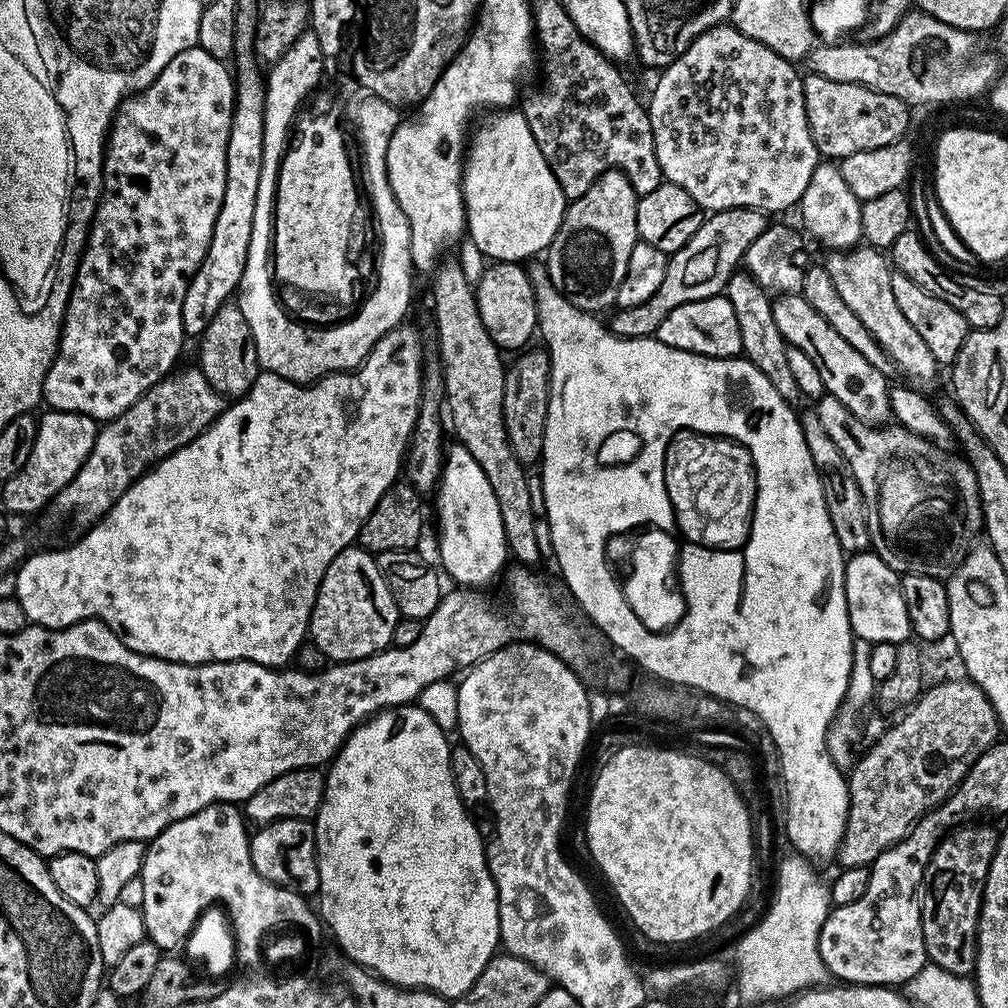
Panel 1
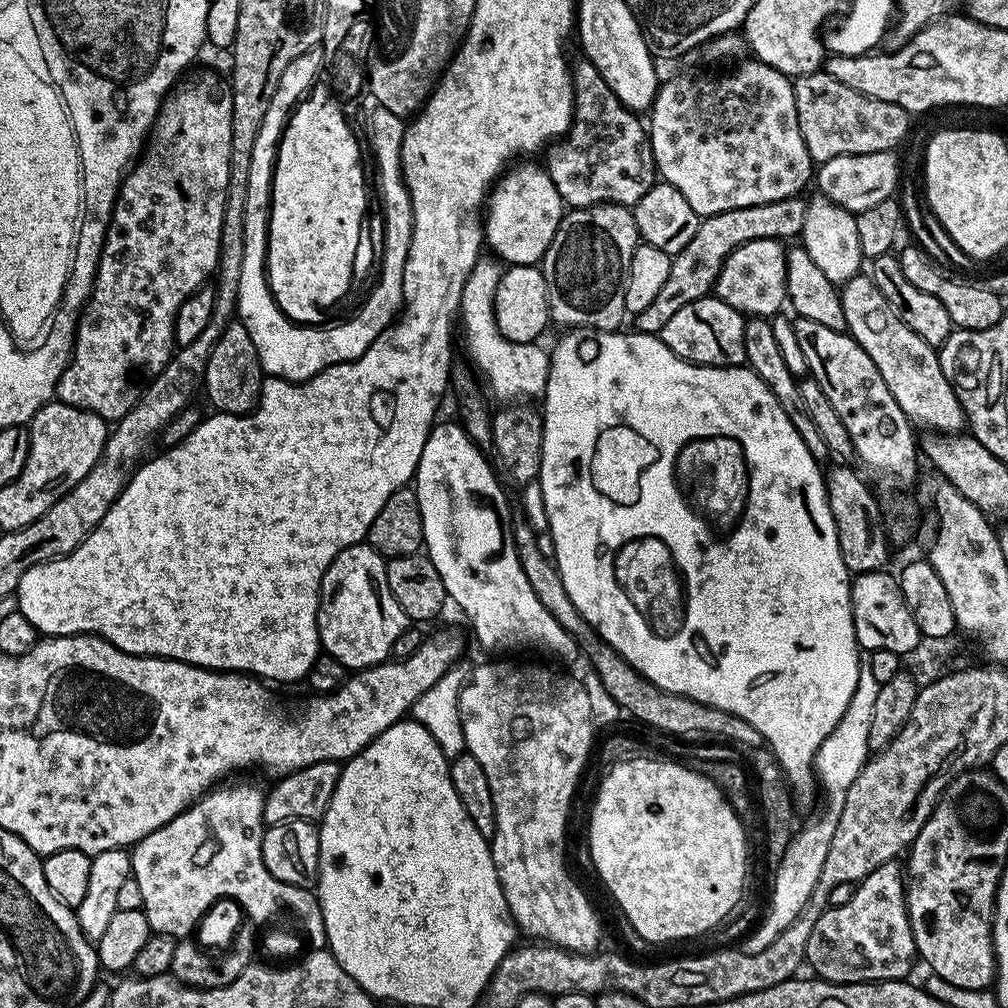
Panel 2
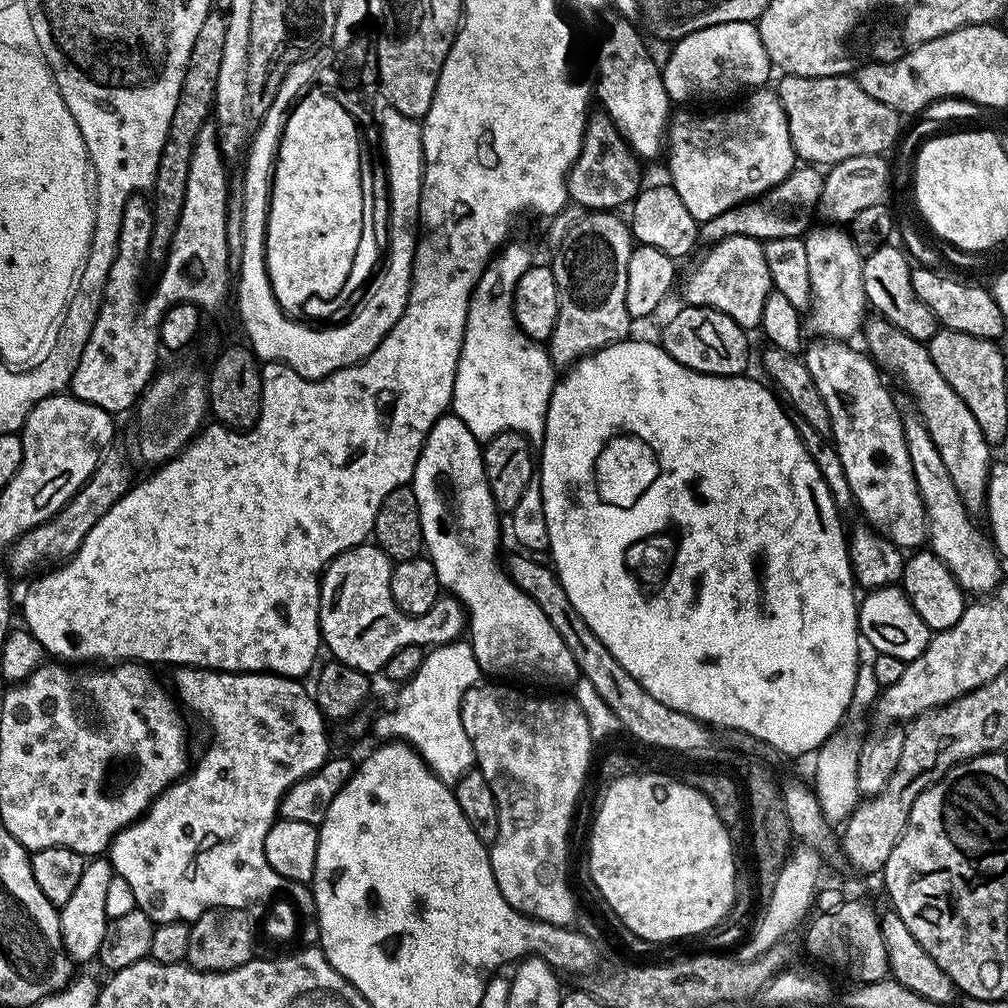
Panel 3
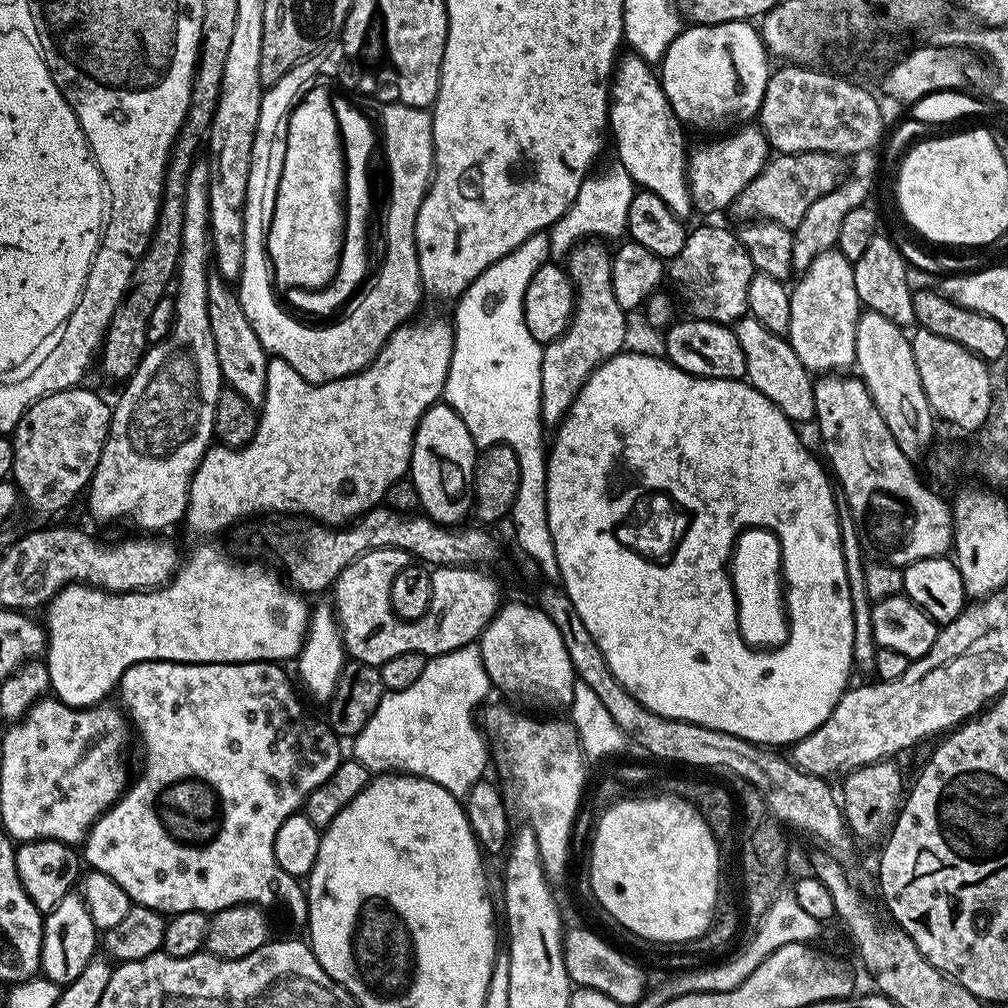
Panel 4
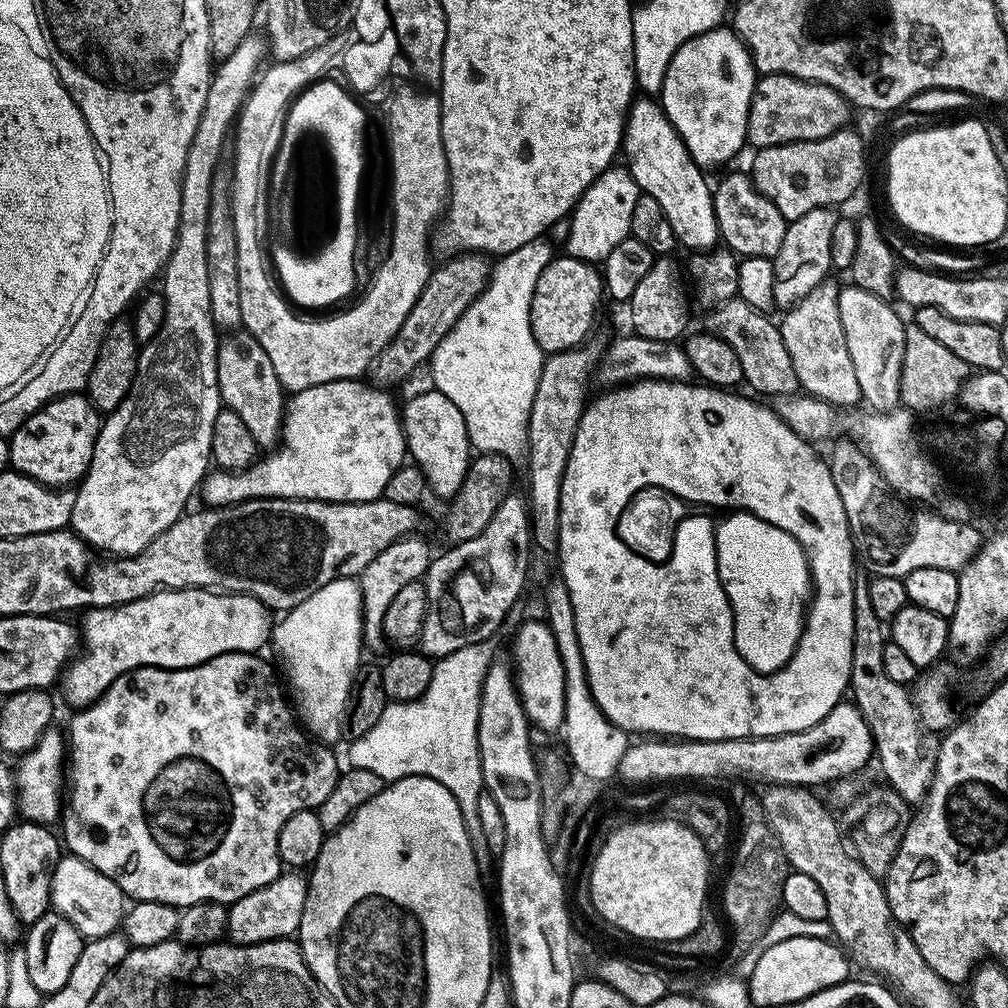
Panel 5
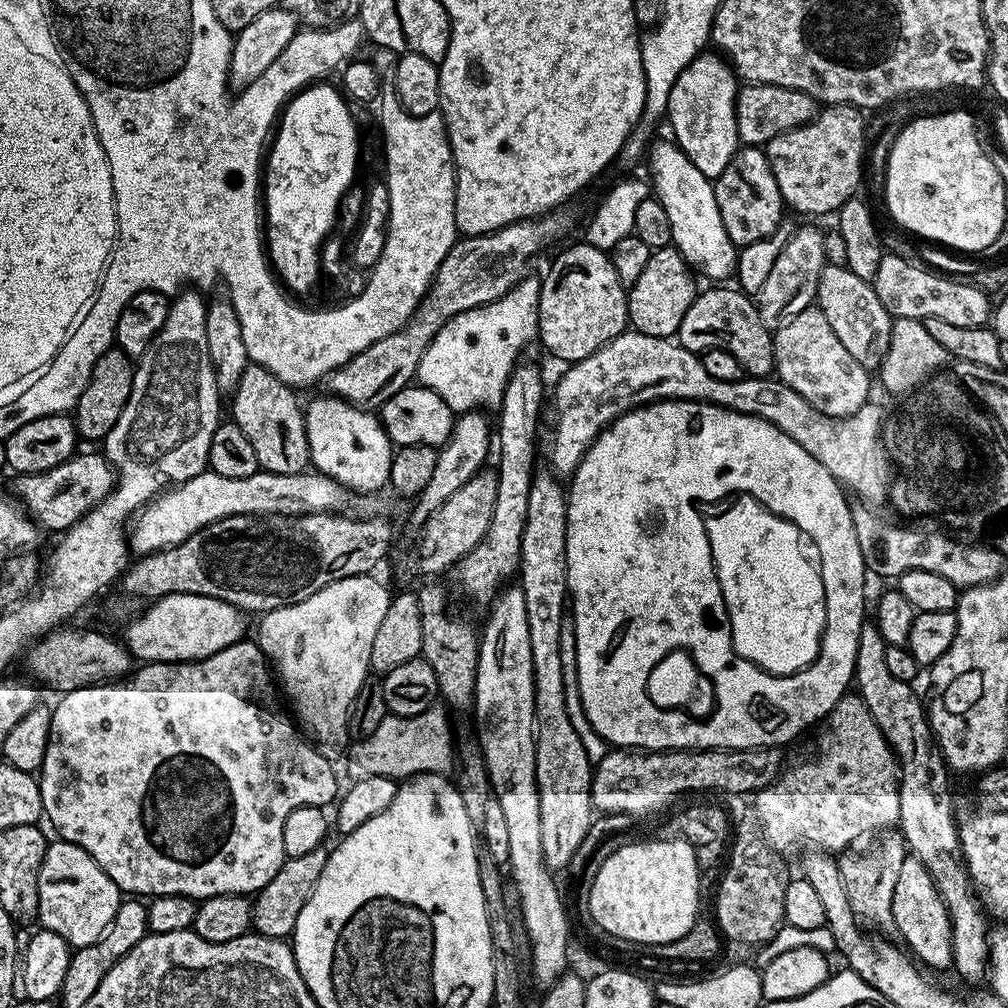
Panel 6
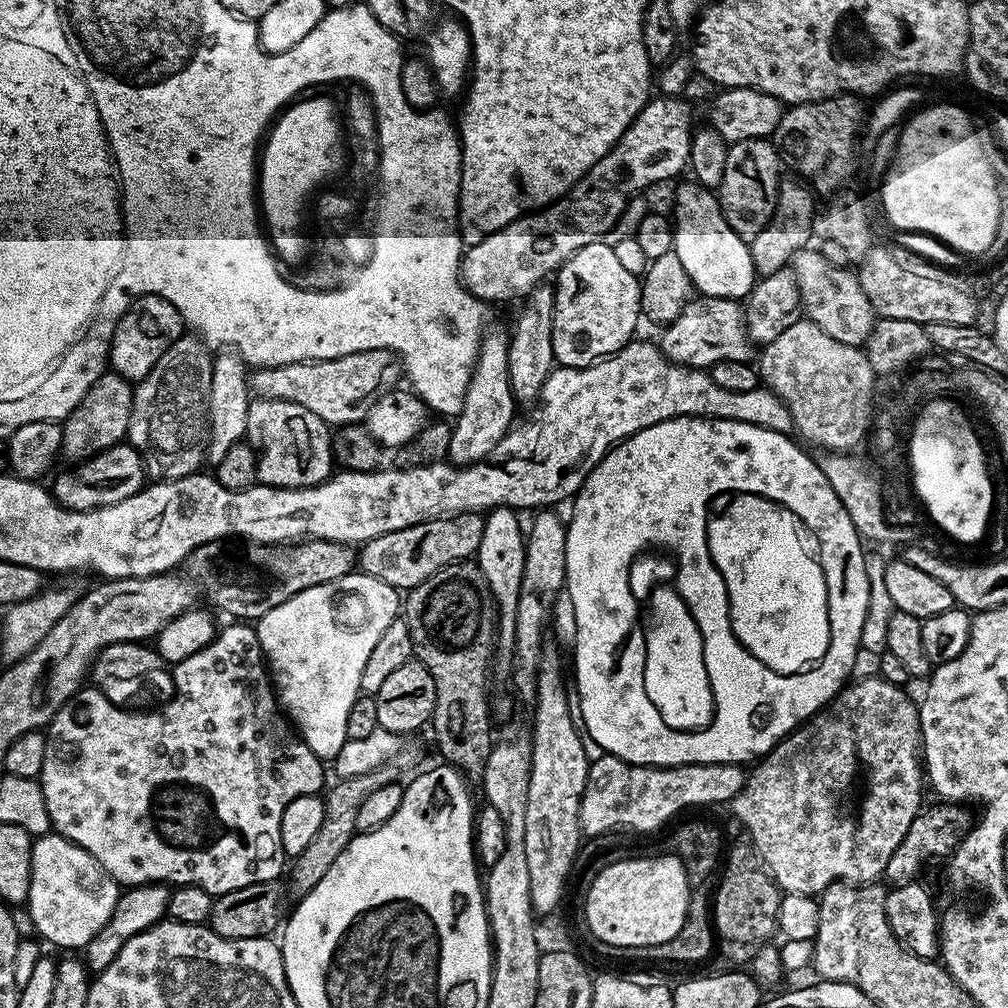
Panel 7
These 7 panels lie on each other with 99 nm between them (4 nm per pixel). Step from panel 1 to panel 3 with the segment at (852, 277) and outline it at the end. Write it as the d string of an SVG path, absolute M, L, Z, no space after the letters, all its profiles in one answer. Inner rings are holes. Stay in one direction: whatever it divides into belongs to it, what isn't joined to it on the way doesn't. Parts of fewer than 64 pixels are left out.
M869 319L863 325L863 336L873 361L881 369L889 368L900 375L905 390L912 395L912 400L920 411L917 412L919 420L926 426L930 438L934 438L934 446L938 446L938 454L946 465L950 478L954 478L954 486L969 512L983 513L986 508L988 473L994 455L992 456L993 449L987 438L982 434L982 426L978 426L974 414L970 414L970 406L966 406L966 402L962 402L962 398L954 394L950 382L946 382L942 374L938 374L938 366L934 366L934 358L930 358L927 347L921 341L910 338L910 334L895 328L889 320Z

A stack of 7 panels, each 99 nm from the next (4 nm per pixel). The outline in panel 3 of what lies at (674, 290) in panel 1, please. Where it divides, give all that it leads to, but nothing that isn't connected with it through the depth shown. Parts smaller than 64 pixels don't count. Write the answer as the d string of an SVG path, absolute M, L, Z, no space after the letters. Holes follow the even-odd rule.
M798 166L782 182L778 182L769 192L760 197L734 206L718 218L703 221L698 228L701 241L715 242L727 236L749 236L758 241L777 240L778 238L803 237L809 231L816 204L822 196L825 173L816 166Z

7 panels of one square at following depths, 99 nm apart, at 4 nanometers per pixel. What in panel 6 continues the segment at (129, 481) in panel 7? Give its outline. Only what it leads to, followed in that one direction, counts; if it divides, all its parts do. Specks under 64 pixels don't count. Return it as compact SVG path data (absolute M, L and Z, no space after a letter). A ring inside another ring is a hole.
M99 451L82 452L73 454L66 462L45 472L30 472L15 477L11 491L41 529L49 528L55 534L67 532L116 487L116 474L108 459Z

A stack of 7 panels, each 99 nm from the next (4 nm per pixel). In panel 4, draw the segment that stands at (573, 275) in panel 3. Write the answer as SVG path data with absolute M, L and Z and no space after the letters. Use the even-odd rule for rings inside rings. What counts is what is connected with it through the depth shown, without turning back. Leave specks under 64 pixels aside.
M585 239L573 245L566 257L566 271L572 279L576 303L572 317L568 319L567 330L557 340L543 345L540 418L548 430L560 427L590 374L619 352L625 351L623 338L626 335L627 315L624 308L618 306L618 298L614 298L612 252L603 246L599 239Z

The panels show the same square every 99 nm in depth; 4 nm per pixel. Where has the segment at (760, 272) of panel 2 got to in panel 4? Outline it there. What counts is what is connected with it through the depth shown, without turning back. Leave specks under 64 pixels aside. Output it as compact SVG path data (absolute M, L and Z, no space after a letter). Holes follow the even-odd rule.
M704 224L689 231L682 250L671 257L666 276L684 299L691 315L697 320L717 320L719 324L735 325L749 315L748 295L754 269L750 254L742 246L739 235L728 228L711 228Z

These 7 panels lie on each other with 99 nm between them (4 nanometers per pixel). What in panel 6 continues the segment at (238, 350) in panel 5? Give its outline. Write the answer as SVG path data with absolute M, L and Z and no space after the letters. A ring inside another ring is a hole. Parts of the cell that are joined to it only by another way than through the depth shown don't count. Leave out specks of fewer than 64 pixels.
M249 363L242 378L238 378L236 391L231 393L231 423L246 434L265 472L298 474L309 467L312 455L306 434L306 412L302 404L296 401L295 395L297 393L277 376L270 374L270 370L254 363Z

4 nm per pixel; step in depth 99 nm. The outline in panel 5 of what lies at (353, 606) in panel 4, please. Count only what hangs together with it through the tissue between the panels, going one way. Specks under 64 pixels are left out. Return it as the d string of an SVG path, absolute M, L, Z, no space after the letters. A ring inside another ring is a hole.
M420 534L404 536L394 546L386 546L370 566L361 572L358 577L362 602L364 603L364 639L363 643L372 648L385 647L384 619L386 618L386 606L394 599L394 594L406 586L406 582L414 582L421 579L427 573L430 563L428 556L428 544L420 537Z

